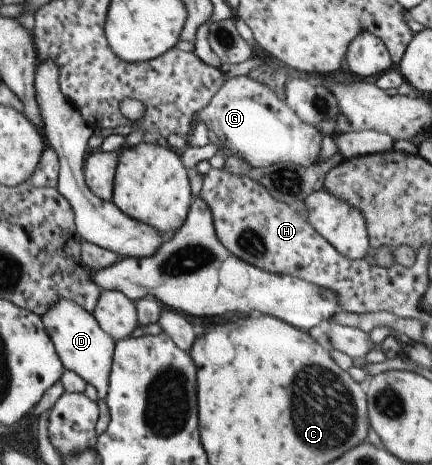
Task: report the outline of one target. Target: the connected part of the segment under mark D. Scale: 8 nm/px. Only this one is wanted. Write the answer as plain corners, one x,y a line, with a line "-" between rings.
69,299
53,303
41,319
64,369
74,371
86,383
93,385
98,393
97,402
106,400
116,341
101,329
92,313

